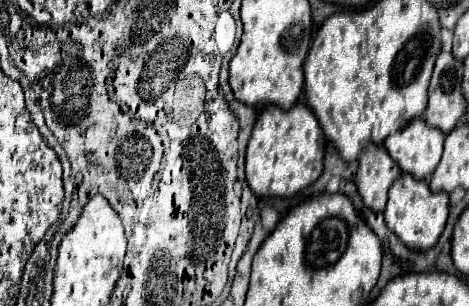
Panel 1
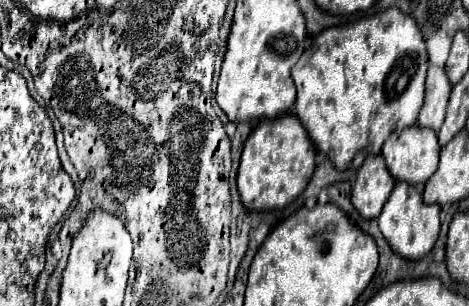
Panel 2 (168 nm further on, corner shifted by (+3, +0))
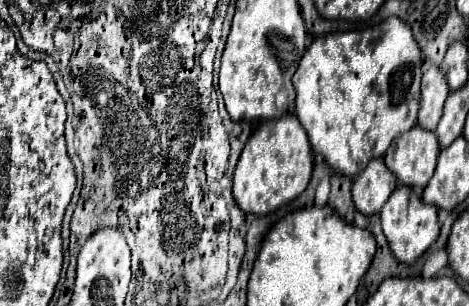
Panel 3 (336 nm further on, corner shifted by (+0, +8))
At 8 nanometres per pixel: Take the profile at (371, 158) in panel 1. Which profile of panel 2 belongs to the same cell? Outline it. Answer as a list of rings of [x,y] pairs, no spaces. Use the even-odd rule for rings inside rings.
[[[369,156],[369,160],[365,160],[357,172],[351,202],[365,220],[373,220],[381,214],[393,186],[395,180],[389,176],[389,172],[385,172],[385,160],[381,160],[381,156]]]

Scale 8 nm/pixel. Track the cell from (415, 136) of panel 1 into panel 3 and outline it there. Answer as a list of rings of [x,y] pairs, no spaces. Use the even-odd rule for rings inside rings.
[[[414,126],[404,132],[404,136],[392,140],[384,162],[396,174],[398,182],[412,188],[424,188],[436,170],[438,154],[440,146],[436,134]]]

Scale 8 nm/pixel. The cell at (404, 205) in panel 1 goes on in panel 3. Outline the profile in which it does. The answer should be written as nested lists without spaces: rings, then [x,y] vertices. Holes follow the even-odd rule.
[[[400,184],[396,186],[396,192],[388,198],[388,204],[380,210],[382,218],[382,230],[388,238],[388,244],[392,248],[392,254],[404,262],[414,264],[416,258],[420,258],[430,244],[436,242],[440,234],[440,222],[438,222],[438,208],[434,204],[424,204],[420,196],[416,196],[408,186]]]

